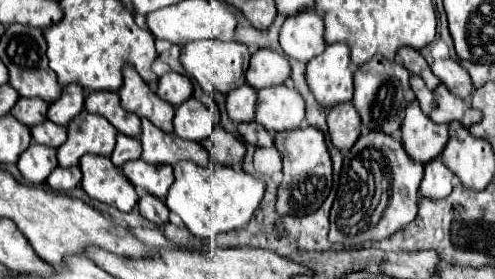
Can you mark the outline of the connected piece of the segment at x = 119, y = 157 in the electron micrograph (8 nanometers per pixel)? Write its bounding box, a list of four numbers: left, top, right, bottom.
[110,134,142,168]

